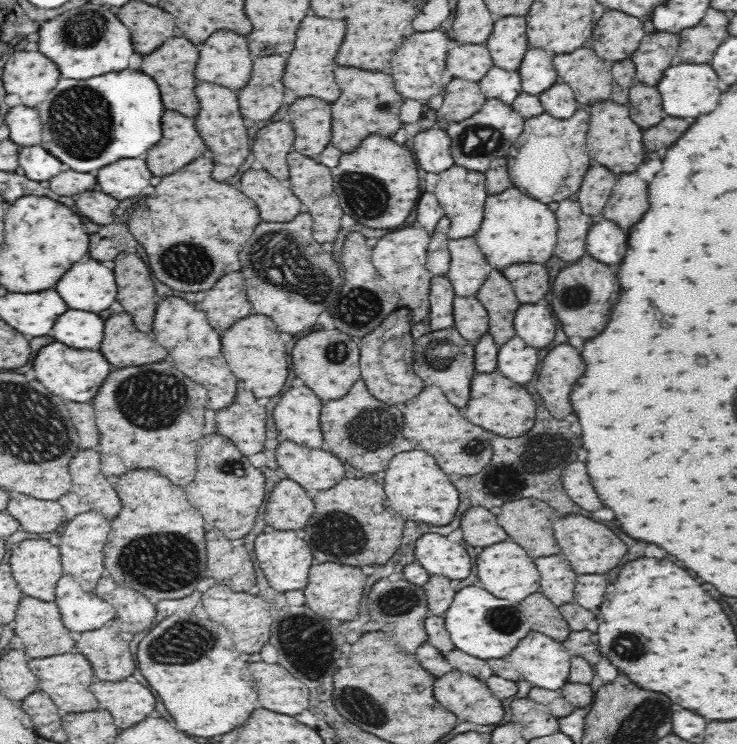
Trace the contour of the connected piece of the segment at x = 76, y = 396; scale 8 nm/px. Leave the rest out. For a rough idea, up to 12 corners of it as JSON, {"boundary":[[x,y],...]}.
{"boundary":[[40,348],[34,372],[56,396],[96,396],[110,372],[100,352]]}

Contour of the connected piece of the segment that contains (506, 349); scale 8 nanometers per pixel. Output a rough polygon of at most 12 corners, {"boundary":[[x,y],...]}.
{"boundary":[[516,335],[499,347],[498,370],[518,384],[536,374],[538,350]]}

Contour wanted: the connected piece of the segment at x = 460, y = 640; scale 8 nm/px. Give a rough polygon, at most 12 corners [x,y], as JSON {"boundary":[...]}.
{"boundary":[[478,586],[456,592],[444,624],[458,650],[508,656],[531,631],[518,604]]}

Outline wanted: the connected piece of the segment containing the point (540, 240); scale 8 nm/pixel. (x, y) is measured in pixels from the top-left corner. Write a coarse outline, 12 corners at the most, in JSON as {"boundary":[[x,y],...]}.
{"boundary":[[520,190],[488,196],[476,242],[502,270],[546,262],[554,212]]}

